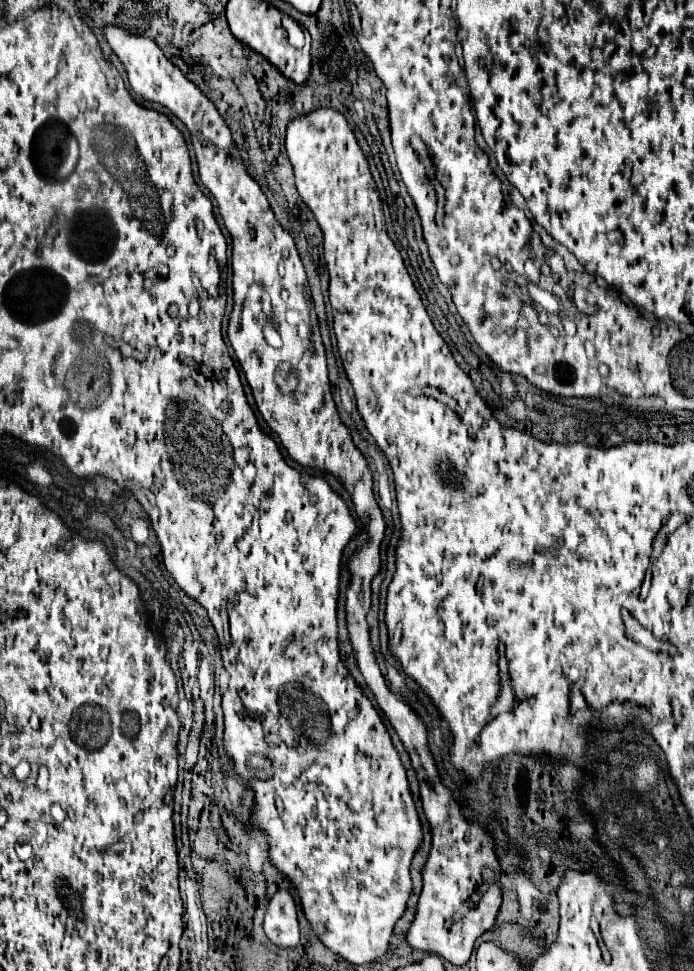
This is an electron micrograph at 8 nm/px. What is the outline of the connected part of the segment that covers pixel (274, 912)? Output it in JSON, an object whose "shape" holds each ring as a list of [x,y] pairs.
{"shape":[[[278,891],[270,903],[264,917],[266,937],[276,947],[296,947],[300,941],[300,929],[296,919],[296,903],[288,891]]]}

